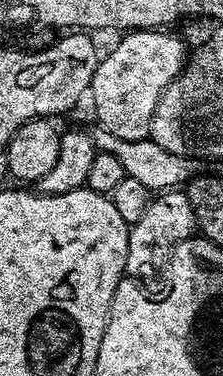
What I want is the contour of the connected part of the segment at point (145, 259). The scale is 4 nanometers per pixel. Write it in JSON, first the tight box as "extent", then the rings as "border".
{"extent":[126,191,197,285],"border":[[[186,191],[163,192],[160,196],[152,195],[144,213],[129,228],[129,246],[127,247],[126,275],[139,281],[140,285],[155,284],[166,277],[169,272],[173,250],[181,242],[192,239],[196,235],[197,225],[193,206],[189,202]]]}

